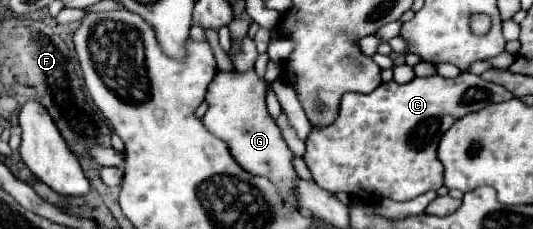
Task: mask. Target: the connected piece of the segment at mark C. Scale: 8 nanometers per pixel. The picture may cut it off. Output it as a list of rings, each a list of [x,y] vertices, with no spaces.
[[[461,73],[455,79],[445,79],[441,75],[433,75],[427,79],[415,77],[409,83],[381,83],[375,91],[369,95],[365,93],[343,93],[339,103],[339,115],[337,119],[327,127],[311,127],[311,133],[305,139],[305,155],[303,161],[307,163],[313,181],[331,191],[331,193],[349,193],[351,197],[359,199],[377,195],[381,199],[393,199],[393,201],[409,201],[425,191],[435,191],[443,185],[443,167],[437,159],[437,145],[443,137],[443,133],[461,117],[467,113],[479,111],[491,103],[503,103],[509,101],[511,93],[495,83],[489,83],[473,73]]]

